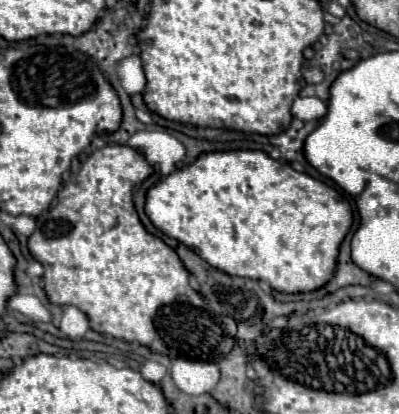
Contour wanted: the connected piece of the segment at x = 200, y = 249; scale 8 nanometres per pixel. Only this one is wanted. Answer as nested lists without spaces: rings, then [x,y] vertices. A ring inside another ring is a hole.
[[[236,150],[236,152],[202,154],[194,164],[176,170],[174,174],[166,176],[162,182],[158,182],[156,186],[152,186],[148,190],[146,214],[148,214],[148,218],[152,220],[152,224],[158,230],[162,230],[164,234],[168,234],[168,236],[180,240],[182,244],[190,246],[190,250],[194,250],[200,258],[206,258],[206,262],[210,262],[210,266],[218,266],[218,270],[222,270],[222,272],[226,272],[230,276],[240,276],[240,278],[250,278],[250,280],[264,280],[266,284],[270,284],[270,288],[274,288],[274,290],[278,290],[282,294],[314,292],[314,290],[326,286],[330,282],[330,278],[334,276],[334,270],[336,270],[336,264],[338,264],[338,254],[340,254],[340,244],[342,244],[344,236],[350,232],[352,222],[354,222],[352,208],[350,208],[348,200],[338,194],[338,190],[326,186],[320,180],[310,178],[308,174],[296,172],[286,162],[274,160],[266,152],[260,152],[260,150]]]

